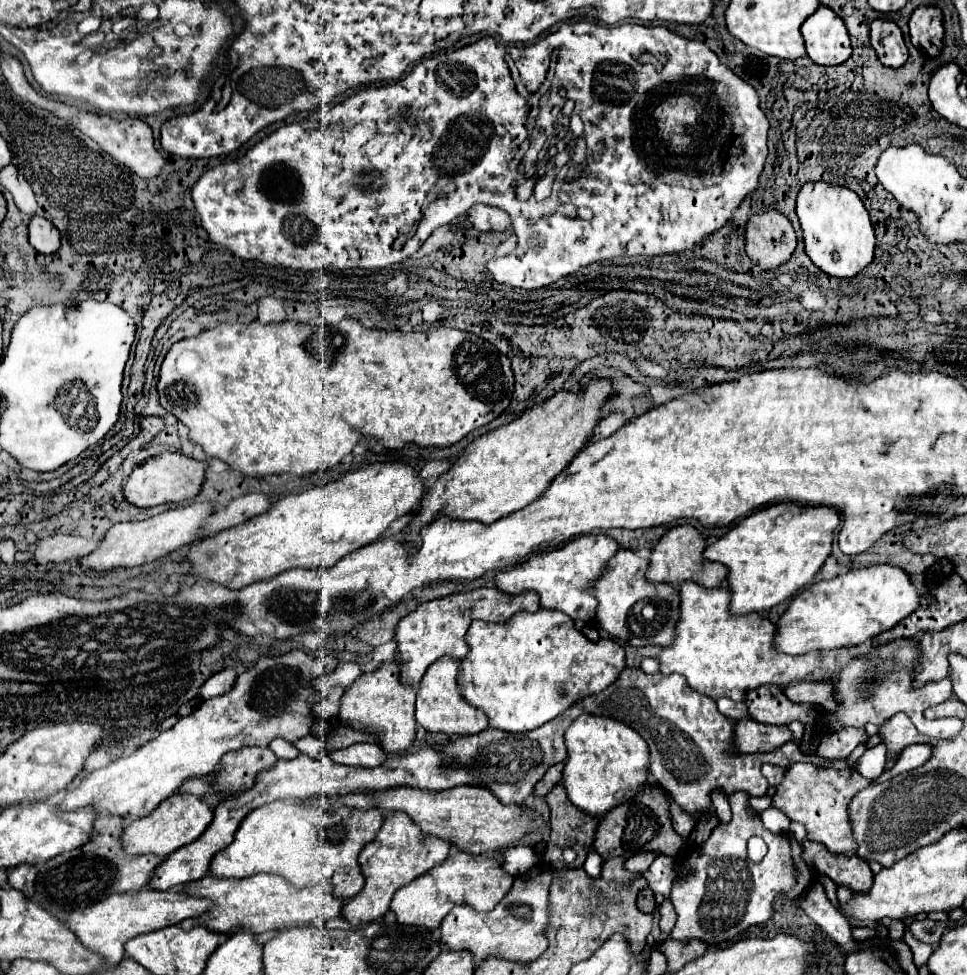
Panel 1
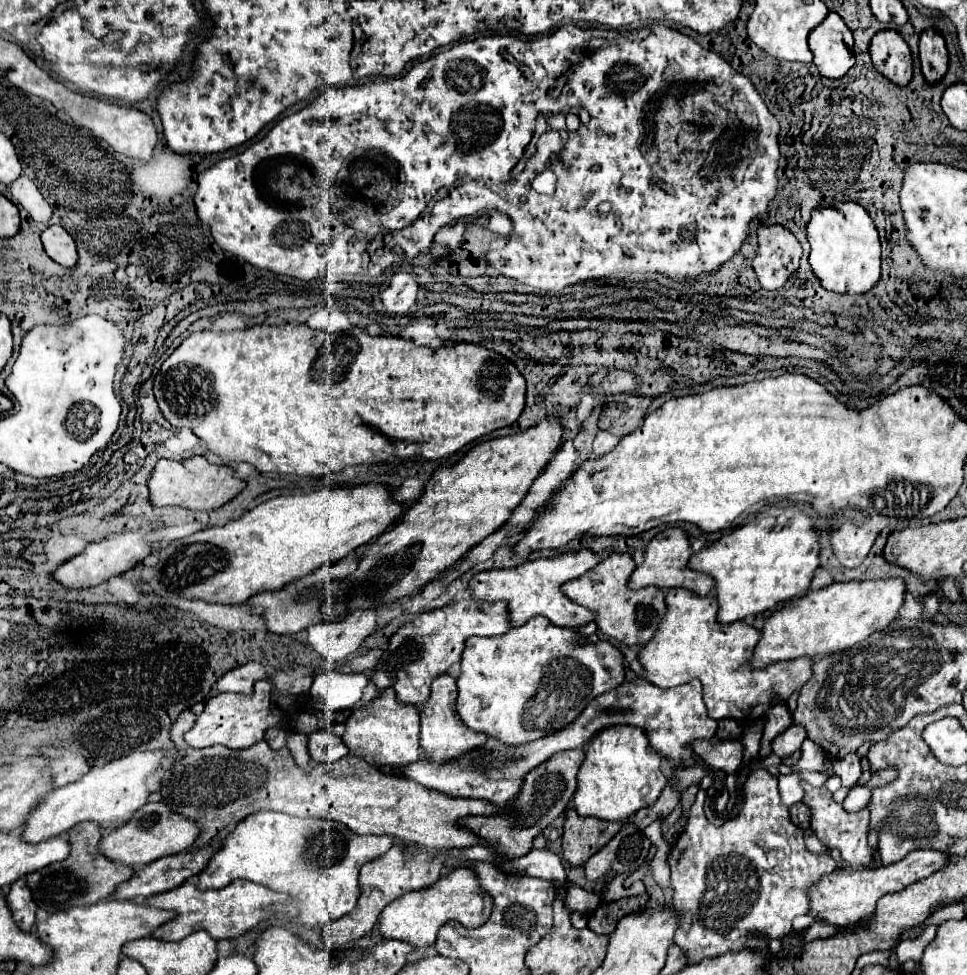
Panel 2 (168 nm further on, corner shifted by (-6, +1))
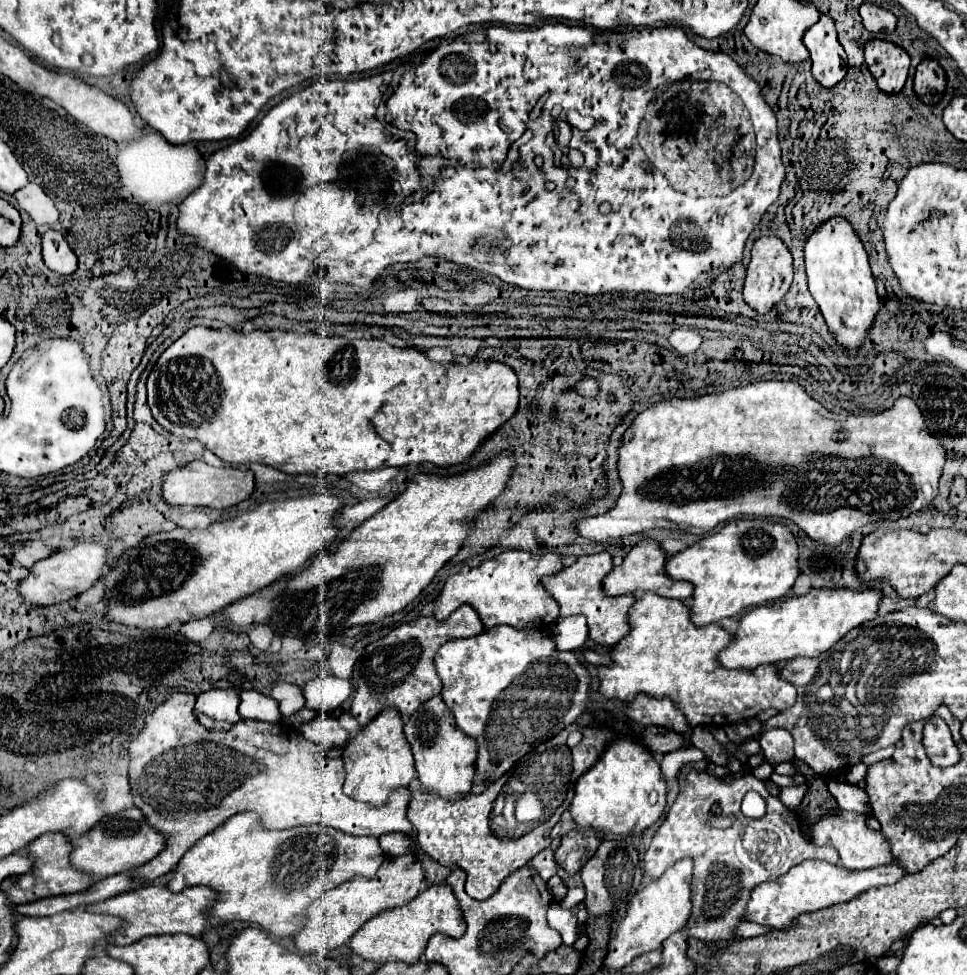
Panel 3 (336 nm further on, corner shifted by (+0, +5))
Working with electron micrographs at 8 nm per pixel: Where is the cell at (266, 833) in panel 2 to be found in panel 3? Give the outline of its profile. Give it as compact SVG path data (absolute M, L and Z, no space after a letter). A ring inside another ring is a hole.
M241 812L231 816L225 824L203 836L177 864L169 880L173 892L181 892L189 886L211 886L219 892L219 902L213 906L211 914L215 920L231 922L245 920L259 924L263 930L275 936L293 936L297 934L307 920L307 906L319 900L325 892L337 888L339 884L355 876L373 876L381 866L383 854L379 838L371 836L351 836L329 826L295 826L287 830L267 830L255 812Z

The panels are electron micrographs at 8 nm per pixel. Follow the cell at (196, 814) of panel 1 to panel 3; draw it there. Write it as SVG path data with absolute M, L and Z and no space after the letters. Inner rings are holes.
M133 806L115 816L105 816L99 822L99 826L95 826L93 830L89 830L79 838L73 838L75 850L71 852L71 862L75 864L77 870L89 872L97 880L103 880L107 876L143 866L163 850L165 842L167 842L165 834L159 834L159 830L155 830L145 820L145 814L137 806Z

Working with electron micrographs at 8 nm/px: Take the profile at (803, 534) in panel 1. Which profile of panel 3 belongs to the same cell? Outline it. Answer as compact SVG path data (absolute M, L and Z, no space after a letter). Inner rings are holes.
M739 518L725 524L717 534L711 534L693 546L685 548L683 552L673 554L667 564L667 574L673 580L689 580L695 584L693 604L691 604L691 620L697 626L719 622L727 616L737 616L743 610L761 606L769 600L783 598L791 592L797 576L799 576L799 546L797 536L781 522L767 520L767 518Z

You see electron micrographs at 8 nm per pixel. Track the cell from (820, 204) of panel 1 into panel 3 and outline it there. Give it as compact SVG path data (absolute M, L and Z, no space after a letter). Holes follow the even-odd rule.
M833 216L811 232L811 236L805 242L805 266L807 266L809 292L815 298L815 302L819 304L819 310L821 310L829 330L835 334L835 340L839 346L843 346L849 354L855 354L855 350L863 344L863 338L879 310L879 296L875 290L875 278L871 272L863 242L847 218Z

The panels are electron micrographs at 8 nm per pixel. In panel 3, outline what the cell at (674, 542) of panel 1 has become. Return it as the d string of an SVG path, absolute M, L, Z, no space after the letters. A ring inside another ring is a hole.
M643 538L637 546L633 546L633 550L625 556L623 564L613 568L607 578L603 580L603 588L607 596L621 596L621 594L633 594L637 598L641 598L647 590L657 592L659 596L667 596L667 598L677 598L677 600L689 600L691 598L691 582L675 582L673 578L667 578L665 572L665 562L667 562L667 554L665 550L653 540L653 538Z

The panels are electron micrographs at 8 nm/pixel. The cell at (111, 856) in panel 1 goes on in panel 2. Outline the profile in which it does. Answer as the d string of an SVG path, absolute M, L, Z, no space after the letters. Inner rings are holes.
M81 822L81 824L73 826L67 832L67 836L69 836L71 852L63 862L49 864L49 866L25 876L27 886L33 894L33 902L37 904L39 922L45 920L49 914L55 914L55 912L61 912L61 910L67 910L73 906L97 904L99 900L109 898L113 894L113 890L127 878L131 878L131 874L133 874L133 868L111 862L97 852L97 844L101 840L101 828L97 824Z

